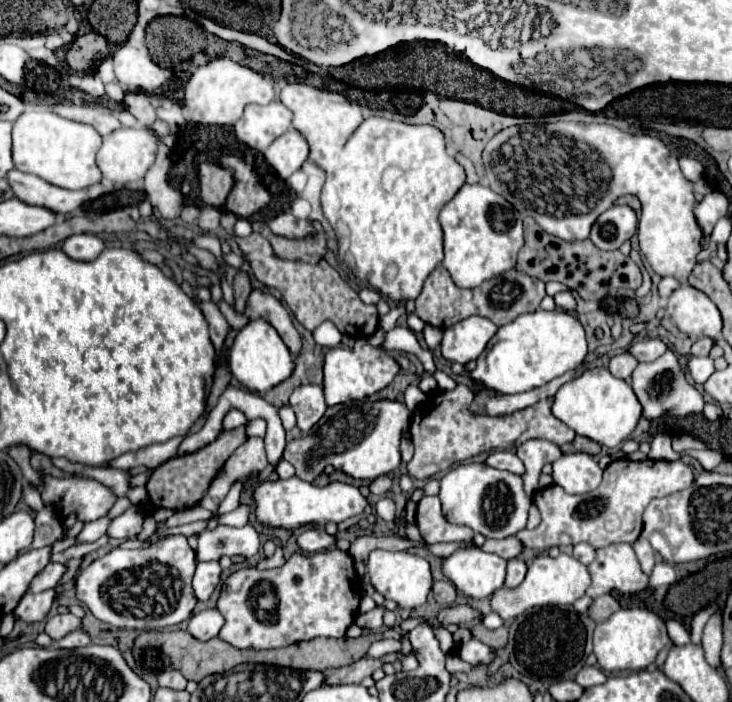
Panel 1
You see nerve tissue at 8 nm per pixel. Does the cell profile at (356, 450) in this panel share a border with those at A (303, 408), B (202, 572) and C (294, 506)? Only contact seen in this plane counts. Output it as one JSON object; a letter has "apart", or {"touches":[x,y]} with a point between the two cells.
{"A":{"touches":[311,431]},"B":"apart","C":{"touches":[302,479]}}

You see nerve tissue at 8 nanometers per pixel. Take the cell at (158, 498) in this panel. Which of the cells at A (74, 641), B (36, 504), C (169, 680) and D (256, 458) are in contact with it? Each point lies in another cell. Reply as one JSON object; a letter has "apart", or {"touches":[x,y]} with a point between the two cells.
{"A":"apart","B":"apart","C":"apart","D":{"touches":[221,470]}}

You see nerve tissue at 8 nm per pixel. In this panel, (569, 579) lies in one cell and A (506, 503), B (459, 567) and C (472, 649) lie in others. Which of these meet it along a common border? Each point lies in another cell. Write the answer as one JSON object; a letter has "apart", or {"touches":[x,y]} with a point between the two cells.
{"A":"apart","B":{"touches":[494,591]},"C":"apart"}

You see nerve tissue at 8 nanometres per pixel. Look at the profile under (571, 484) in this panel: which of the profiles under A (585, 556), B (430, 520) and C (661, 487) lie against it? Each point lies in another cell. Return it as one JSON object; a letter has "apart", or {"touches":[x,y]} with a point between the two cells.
{"A":"apart","B":"apart","C":{"touches":[576,494]}}

